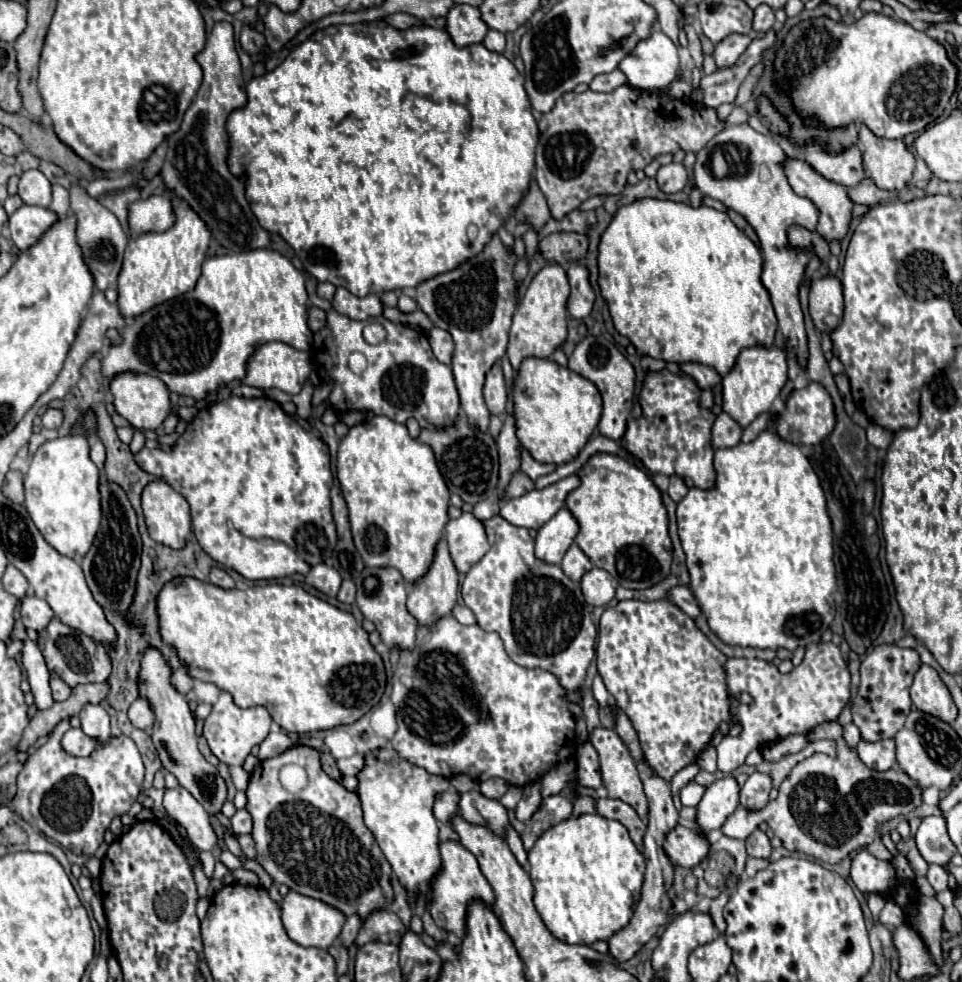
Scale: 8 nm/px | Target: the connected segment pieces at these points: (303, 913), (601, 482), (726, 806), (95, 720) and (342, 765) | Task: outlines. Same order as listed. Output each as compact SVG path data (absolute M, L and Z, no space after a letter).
M293 890L283 898L281 908L289 938L301 946L327 950L339 938L345 922L345 914L337 908Z
M603 452L593 454L587 460L587 464L577 472L577 476L581 484L567 494L565 506L579 522L579 536L575 538L575 542L587 554L587 558L597 568L607 570L621 586L631 590L649 588L659 580L663 580L671 568L671 538L667 532L669 520L661 500L661 492L651 482L651 478L629 460L615 454L603 454Z
M733 776L715 780L705 788L705 794L697 804L695 832L707 838L711 830L723 826L723 822L737 810L737 806L739 806L737 780Z
M85 704L83 710L79 712L81 718L81 728L87 736L97 738L99 742L107 742L111 736L111 726L109 726L109 714L101 704Z
M355 754L351 758L337 760L337 766L339 766L341 774L345 774L345 776L357 776L363 770L363 766L365 766L365 758L363 758L363 754Z

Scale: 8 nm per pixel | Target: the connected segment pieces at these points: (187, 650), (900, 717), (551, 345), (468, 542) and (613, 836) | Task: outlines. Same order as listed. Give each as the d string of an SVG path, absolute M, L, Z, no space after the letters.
M173 578L169 582L163 584L161 592L157 594L157 620L159 620L159 634L161 640L171 646L177 652L177 658L181 660L181 664L187 668L187 674L195 680L201 682L211 682L215 684L219 690L225 690L233 696L233 702L239 708L251 708L251 706L263 706L267 708L267 712L271 714L271 718L285 730L285 732L315 732L315 730L329 730L341 724L353 724L355 720L359 720L365 712L369 712L383 696L385 690L385 668L383 668L383 660L381 656L373 650L373 646L369 644L369 636L367 632L361 628L361 624L349 614L343 612L335 606L331 606L329 602L305 592L301 586L283 586L283 584L265 584L265 586L253 586L247 590L225 590L219 588L211 582L201 582L197 578Z
M883 644L861 662L861 684L853 700L853 724L859 728L865 742L877 742L893 738L903 728L911 710L909 688L917 668L921 666L919 654L913 648L897 648L895 644Z
M549 264L541 268L531 280L521 304L513 314L513 324L509 330L507 356L511 360L513 370L519 370L519 364L527 356L547 358L559 348L567 338L567 298L569 298L569 282L563 266Z
M463 512L461 518L449 520L445 526L445 540L449 544L453 564L461 574L469 572L469 568L489 550L485 528L471 512Z
M583 814L579 818L567 818L549 830L545 830L535 846L529 850L529 876L535 888L533 904L551 930L551 934L567 944L593 944L597 940L609 940L615 932L623 930L633 908L641 898L641 884L645 874L643 854L635 848L627 828L617 820L607 820L599 814Z

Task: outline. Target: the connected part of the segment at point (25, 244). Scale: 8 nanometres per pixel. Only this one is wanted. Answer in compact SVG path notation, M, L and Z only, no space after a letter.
M23 204L15 214L9 216L7 222L9 238L21 252L25 252L45 234L47 228L51 228L57 222L57 218L59 216L49 208Z

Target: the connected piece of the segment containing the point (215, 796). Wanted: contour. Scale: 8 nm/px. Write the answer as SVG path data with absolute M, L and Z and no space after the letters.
M149 648L141 660L141 696L147 698L151 702L151 706L157 712L157 720L153 724L151 730L151 738L153 744L159 752L159 758L163 762L163 768L171 774L175 774L175 778L179 780L179 784L191 792L191 796L201 802L201 806L209 812L209 816L217 816L227 800L227 786L225 780L219 776L217 768L213 764L209 764L203 754L197 748L197 734L195 734L195 720L191 714L191 708L185 700L185 696L181 696L169 682L171 678L171 668L169 664L163 660L163 656Z

